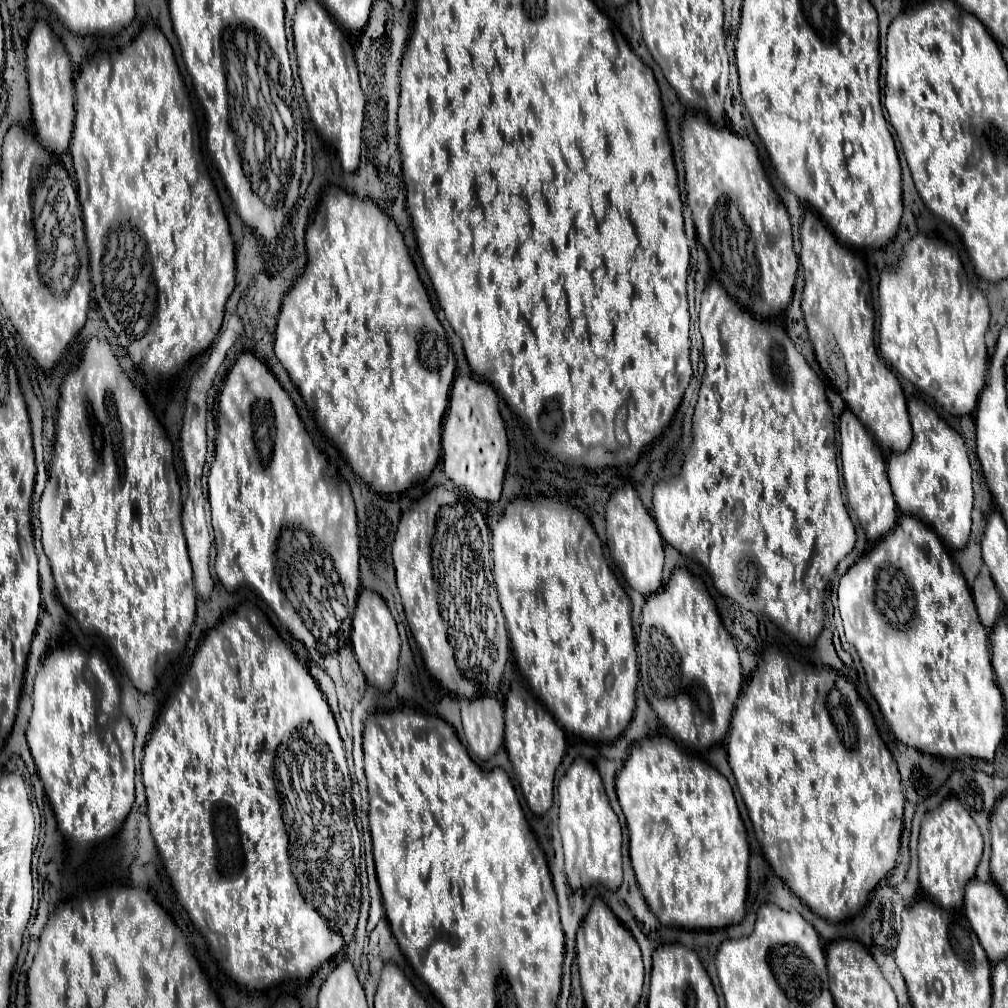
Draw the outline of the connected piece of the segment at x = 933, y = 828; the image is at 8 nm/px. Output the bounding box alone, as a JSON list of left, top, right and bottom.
[919,797,983,909]

